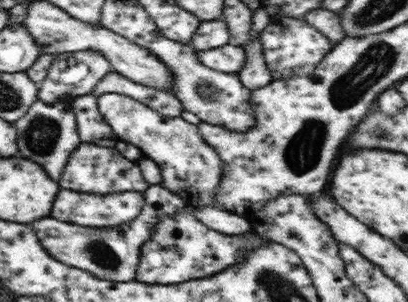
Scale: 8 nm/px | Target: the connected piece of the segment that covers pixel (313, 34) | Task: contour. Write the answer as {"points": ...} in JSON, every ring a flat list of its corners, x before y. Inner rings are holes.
{"points":[[279,17,267,24,260,34,263,61,267,64,273,80,287,79,294,75,305,75,325,59,334,45,321,32,302,18]]}

